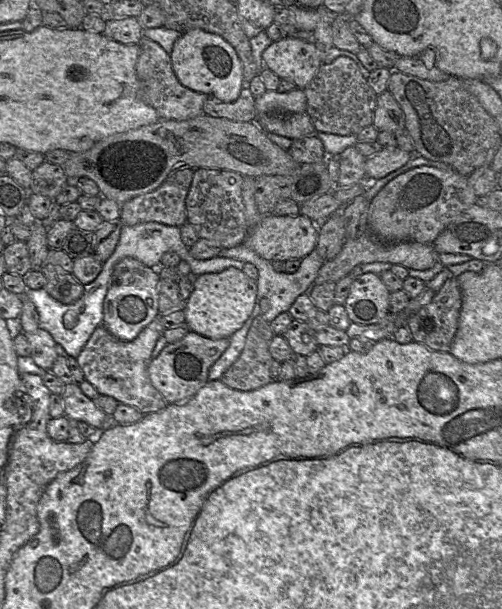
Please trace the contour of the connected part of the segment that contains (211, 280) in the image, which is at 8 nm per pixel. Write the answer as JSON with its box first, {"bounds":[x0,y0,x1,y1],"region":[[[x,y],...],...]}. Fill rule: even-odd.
{"bounds":[184,267,257,339],"region":[[[236,267],[198,275],[184,307],[185,322],[191,331],[210,339],[230,338],[252,314],[257,300],[257,290],[256,280]]]}

